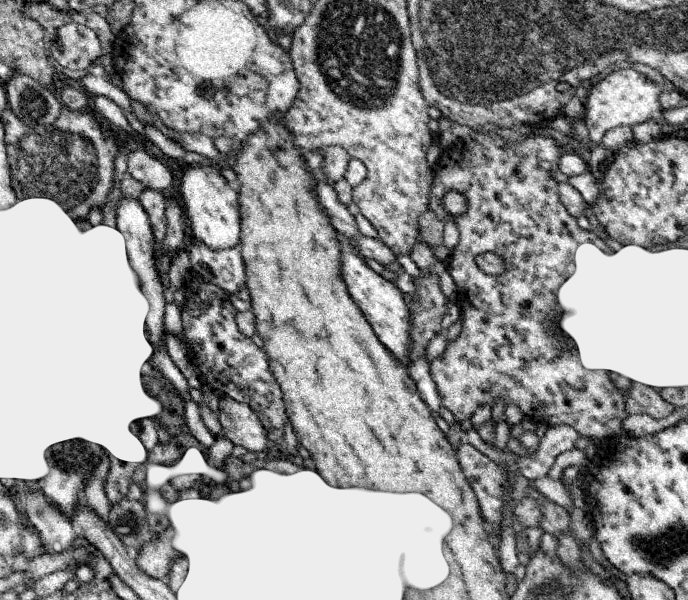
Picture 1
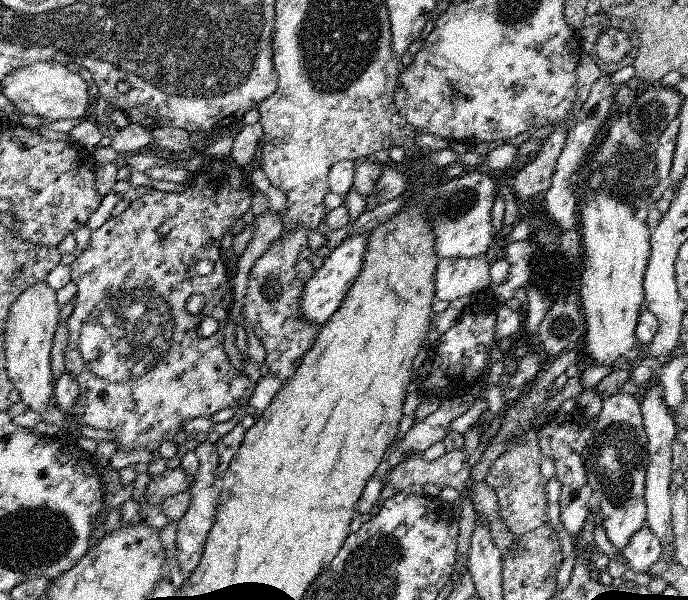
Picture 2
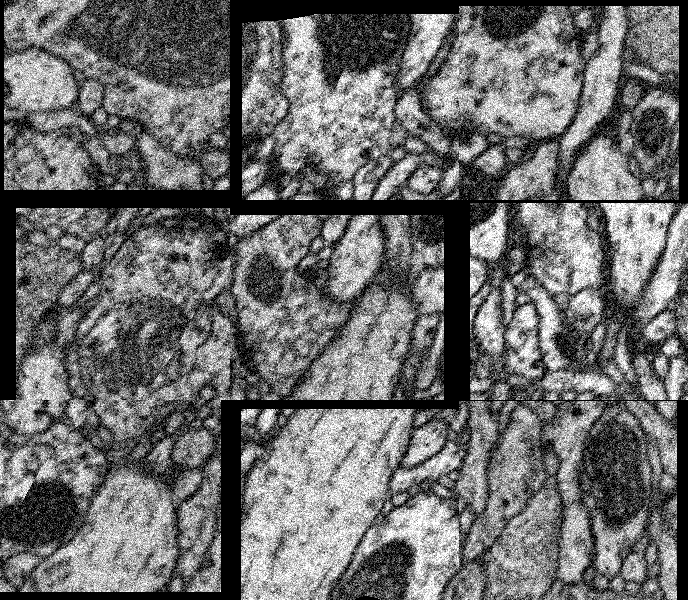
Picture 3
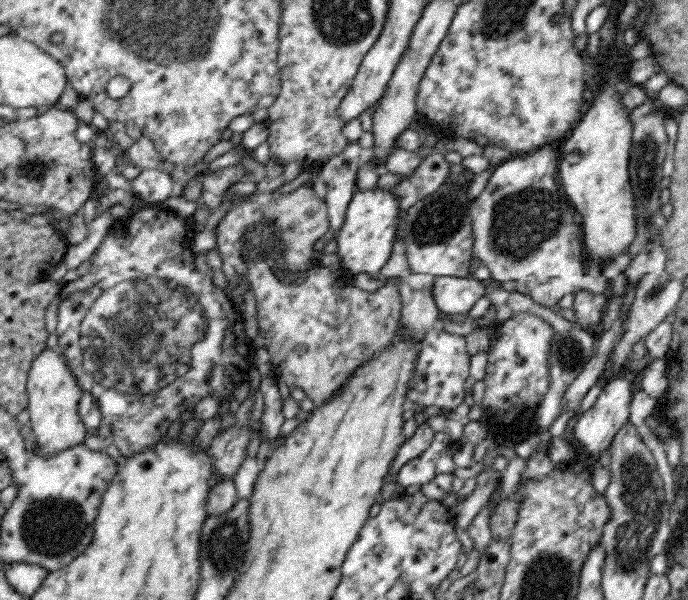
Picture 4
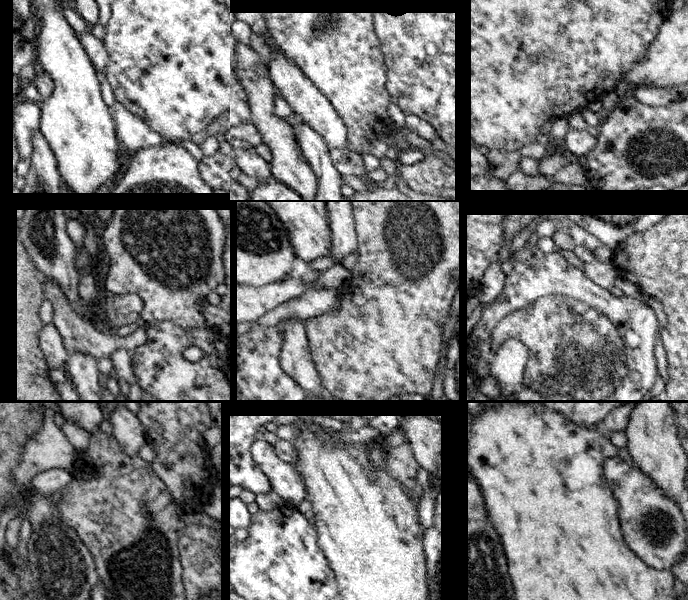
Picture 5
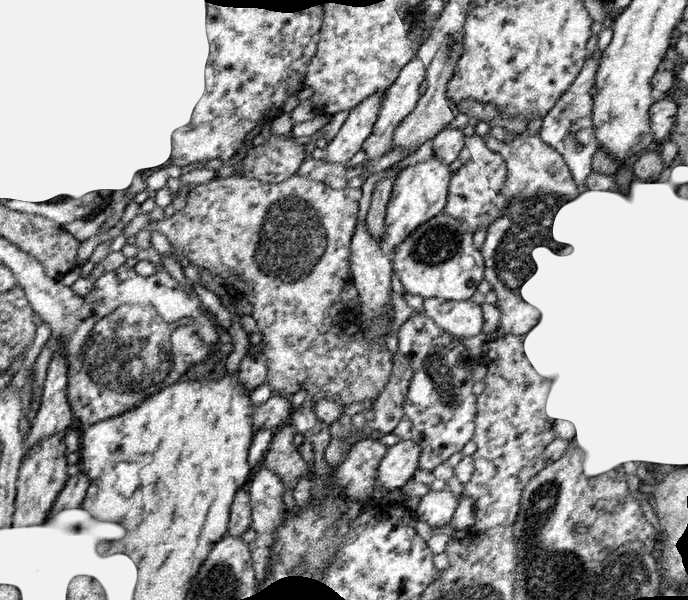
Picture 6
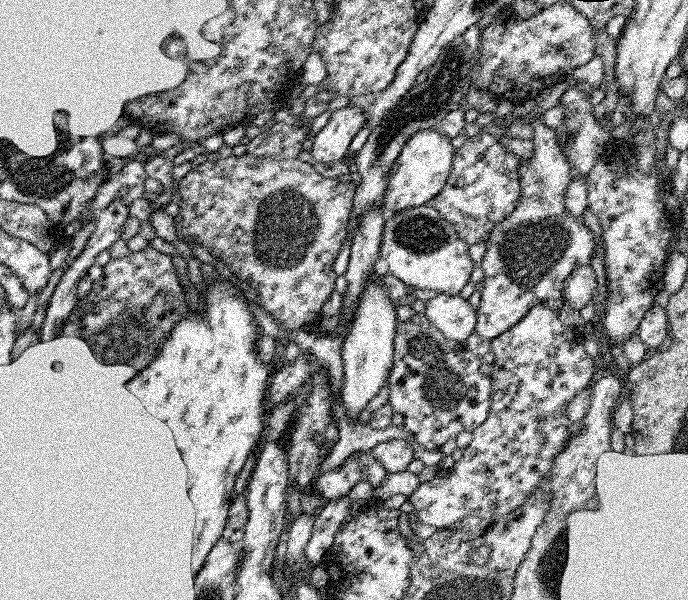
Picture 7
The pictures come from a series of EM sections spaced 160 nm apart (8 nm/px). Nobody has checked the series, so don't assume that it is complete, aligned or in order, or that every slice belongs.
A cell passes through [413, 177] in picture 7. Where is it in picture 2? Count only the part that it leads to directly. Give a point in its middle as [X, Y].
[325, 293]

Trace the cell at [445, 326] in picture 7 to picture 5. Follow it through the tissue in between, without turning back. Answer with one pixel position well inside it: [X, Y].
[241, 303]

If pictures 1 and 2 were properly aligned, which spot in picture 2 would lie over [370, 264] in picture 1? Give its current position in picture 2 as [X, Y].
[317, 264]

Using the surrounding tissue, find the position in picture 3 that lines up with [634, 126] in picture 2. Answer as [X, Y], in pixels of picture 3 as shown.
[631, 121]

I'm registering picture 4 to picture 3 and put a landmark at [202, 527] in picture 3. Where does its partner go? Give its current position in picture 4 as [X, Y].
[216, 545]

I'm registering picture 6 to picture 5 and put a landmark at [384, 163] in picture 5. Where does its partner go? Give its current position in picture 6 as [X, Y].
[304, 159]

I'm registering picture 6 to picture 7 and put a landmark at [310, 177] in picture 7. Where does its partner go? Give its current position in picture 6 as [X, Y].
[315, 186]

